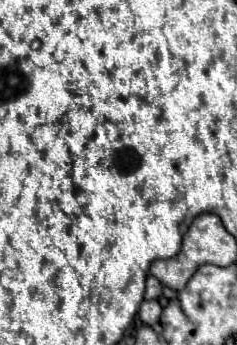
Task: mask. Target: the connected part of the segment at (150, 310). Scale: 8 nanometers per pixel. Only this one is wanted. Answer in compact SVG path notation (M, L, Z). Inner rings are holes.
M145 300L145 302L141 304L141 308L139 308L139 318L141 318L145 324L153 326L153 324L159 322L161 312L163 312L163 310L161 310L161 306L159 306L157 300Z

